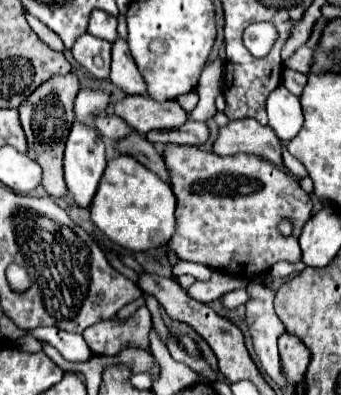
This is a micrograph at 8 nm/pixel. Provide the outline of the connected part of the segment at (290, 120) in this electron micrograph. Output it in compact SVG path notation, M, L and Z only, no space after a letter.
M282 84L268 96L268 120L270 128L274 134L282 140L288 142L292 140L298 130L302 128L304 116L302 116L302 106L300 98L288 92Z

